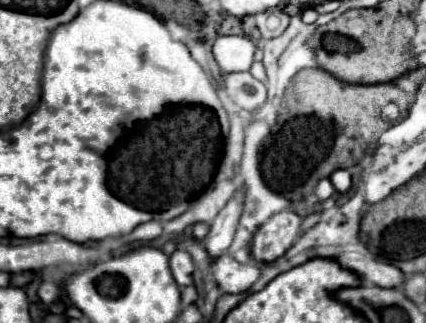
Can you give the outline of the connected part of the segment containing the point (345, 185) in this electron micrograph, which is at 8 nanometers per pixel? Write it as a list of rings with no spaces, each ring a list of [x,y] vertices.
[[[336,170],[336,172],[330,176],[330,180],[332,180],[336,192],[340,192],[340,194],[348,192],[348,188],[350,188],[350,184],[352,184],[352,178],[350,178],[350,172],[348,172],[348,170]]]

